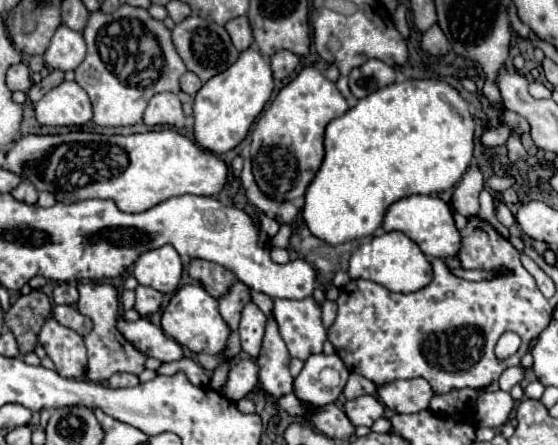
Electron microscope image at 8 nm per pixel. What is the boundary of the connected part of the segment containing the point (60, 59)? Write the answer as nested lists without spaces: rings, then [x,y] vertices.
[[[59,25],[59,29],[51,39],[49,49],[43,53],[43,59],[51,69],[59,69],[59,71],[75,69],[85,59],[83,35],[65,25]]]

